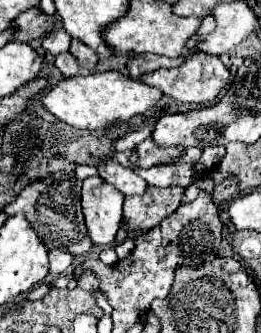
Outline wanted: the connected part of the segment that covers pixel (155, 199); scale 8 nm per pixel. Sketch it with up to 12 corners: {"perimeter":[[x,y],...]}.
{"perimeter":[[148,186],[126,196],[128,230],[150,230],[170,216],[184,188]]}

